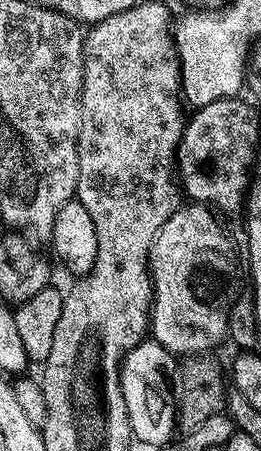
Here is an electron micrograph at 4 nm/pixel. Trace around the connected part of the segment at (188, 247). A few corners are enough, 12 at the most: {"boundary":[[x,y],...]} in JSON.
{"boundary":[[209,206],[162,223],[151,340],[204,355],[228,336],[236,261]]}

